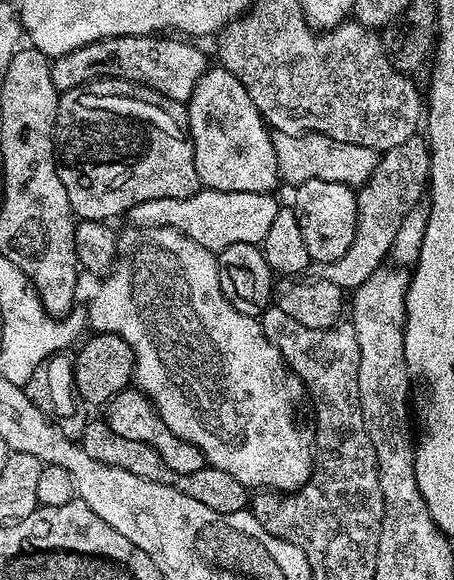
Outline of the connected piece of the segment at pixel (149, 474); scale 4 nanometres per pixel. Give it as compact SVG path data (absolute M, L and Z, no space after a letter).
M104 420L87 421L82 427L80 444L84 452L92 456L92 460L100 460L124 472L132 472L141 478L150 478L154 482L176 488L180 492L190 494L192 500L200 500L200 504L208 504L208 508L213 510L229 512L247 509L248 488L240 484L236 476L228 476L228 472L220 472L220 468L211 465L207 465L206 469L200 472L188 472L187 474L172 472L172 468L168 468L168 464L164 464L164 460L160 460L160 456L152 448L148 448L148 444L140 444L140 440L124 440L124 436L116 436L116 432L112 432L112 428L108 428Z

